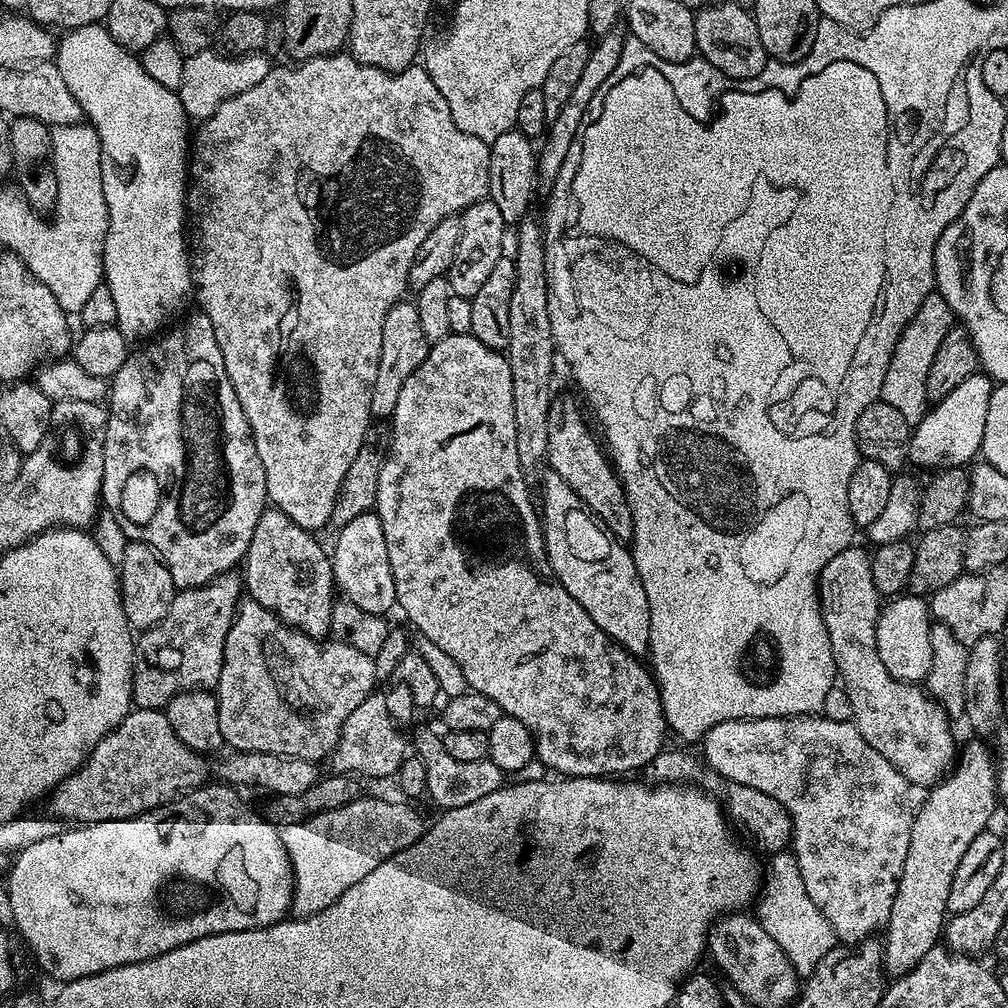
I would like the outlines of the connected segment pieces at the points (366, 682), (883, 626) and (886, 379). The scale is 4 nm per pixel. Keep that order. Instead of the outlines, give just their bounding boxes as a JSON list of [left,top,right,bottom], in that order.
[[214,598,377,761],[876,594,933,684],[881,292,955,426]]

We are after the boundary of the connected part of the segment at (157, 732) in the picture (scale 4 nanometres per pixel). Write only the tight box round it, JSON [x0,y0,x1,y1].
[51,708,208,826]

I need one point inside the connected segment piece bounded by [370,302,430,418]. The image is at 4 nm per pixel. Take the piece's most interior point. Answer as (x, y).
(404, 344)

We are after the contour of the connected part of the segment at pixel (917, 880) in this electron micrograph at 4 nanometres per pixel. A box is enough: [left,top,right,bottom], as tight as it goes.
[882,744,998,978]

